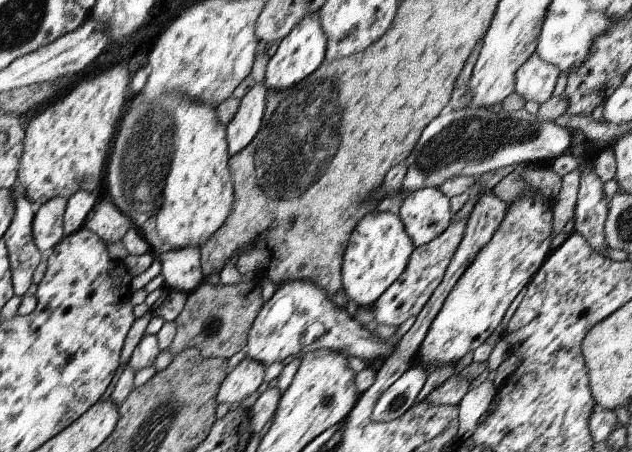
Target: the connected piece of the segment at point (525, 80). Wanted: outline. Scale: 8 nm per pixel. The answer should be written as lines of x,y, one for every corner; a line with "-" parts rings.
534,52
515,72
514,91
526,101
536,101
541,105
550,99
559,74
559,67
544,62

